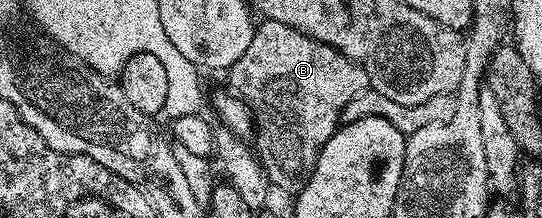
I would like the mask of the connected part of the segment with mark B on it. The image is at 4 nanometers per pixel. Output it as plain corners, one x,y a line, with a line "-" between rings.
263,20
255,28
248,51
244,51
235,65
230,66
228,76
229,88
246,102
254,117
252,145
269,184
289,195
297,195
305,187
324,143
328,143
330,136
340,128
344,107
348,107
348,103
352,103
352,99
363,93
370,83
361,65
348,60
332,46
320,43
284,23
268,20

